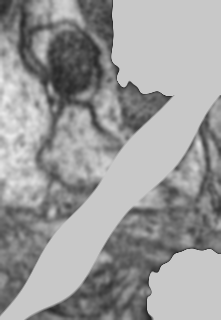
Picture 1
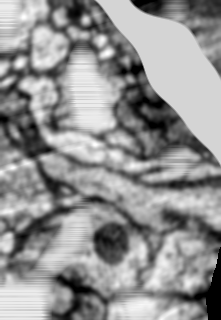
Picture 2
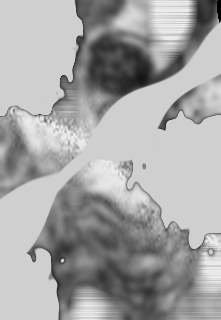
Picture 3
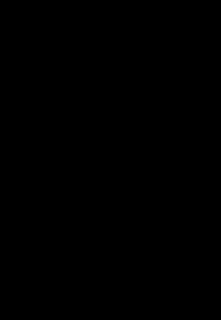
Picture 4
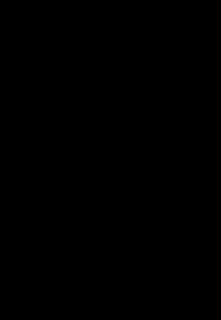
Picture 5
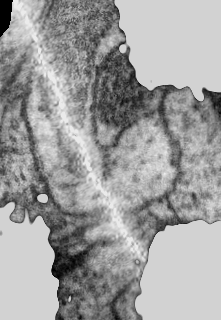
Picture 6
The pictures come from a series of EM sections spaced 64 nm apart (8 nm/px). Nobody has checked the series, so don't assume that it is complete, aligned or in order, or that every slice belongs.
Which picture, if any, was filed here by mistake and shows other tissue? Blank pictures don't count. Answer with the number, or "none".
2

